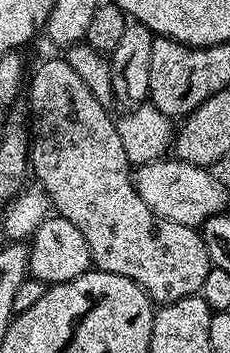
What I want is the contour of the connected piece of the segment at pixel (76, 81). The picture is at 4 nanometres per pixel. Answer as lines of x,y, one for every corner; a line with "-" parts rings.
67,58
44,59
33,71
31,68
26,83
26,97
27,93
31,174
40,190
48,196
55,214
70,221
70,225
74,225
74,229
86,237
93,264
101,271
130,277
130,281
138,284
156,305
173,303
187,295
197,294
202,281
206,281
206,273
213,267
203,234
195,227
178,225
166,217
158,217
158,213
154,213
150,205
138,197
134,171
116,128
117,120
114,115
112,119
102,100
94,97
90,85
78,77

